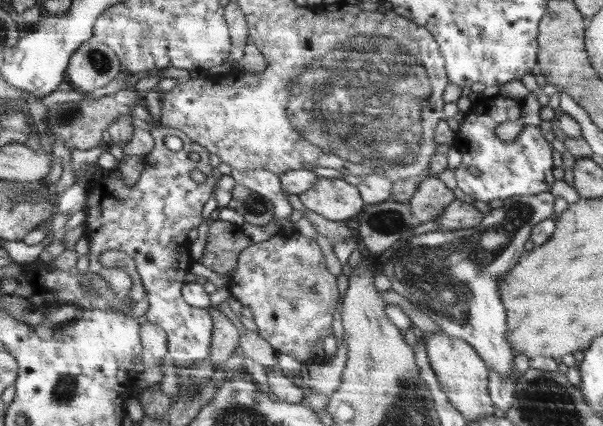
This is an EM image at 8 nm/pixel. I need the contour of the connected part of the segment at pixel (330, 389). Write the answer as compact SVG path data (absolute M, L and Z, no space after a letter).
M345 338L337 345L334 359L329 363L312 362L302 366L297 378L312 393L319 393L331 397L341 385L341 373L347 361L347 343Z

